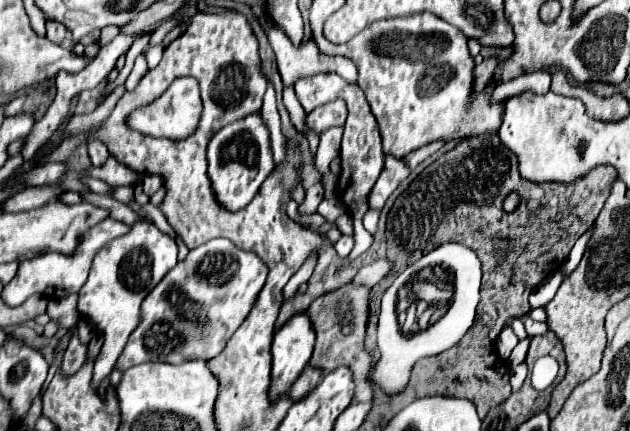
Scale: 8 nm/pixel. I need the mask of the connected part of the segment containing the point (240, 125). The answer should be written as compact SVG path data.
M260 113L234 121L224 129L220 129L210 139L206 157L208 157L208 177L214 189L214 197L218 197L218 203L232 213L244 209L254 199L260 185L274 169L268 129L264 127Z

